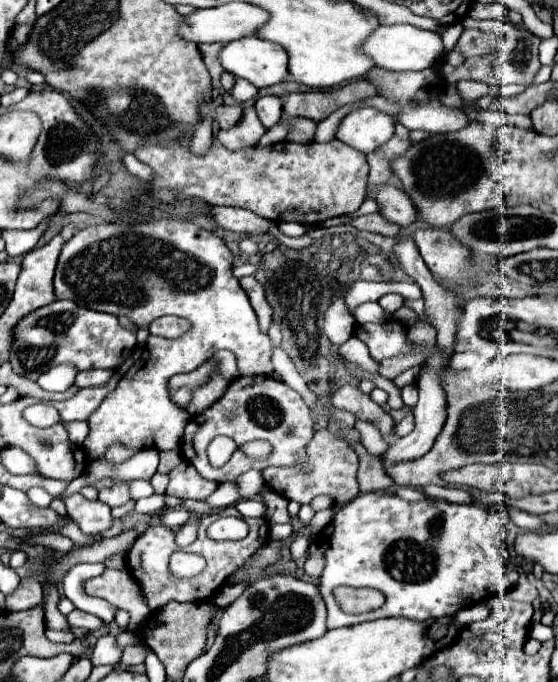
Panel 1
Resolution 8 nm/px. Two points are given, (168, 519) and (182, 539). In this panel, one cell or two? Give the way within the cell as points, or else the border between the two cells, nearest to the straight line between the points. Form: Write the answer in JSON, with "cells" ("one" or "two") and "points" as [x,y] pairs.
{"cells":"two","points":[[174,530],[177,530],[178,528],[182,527],[184,523],[187,523],[193,514]]}

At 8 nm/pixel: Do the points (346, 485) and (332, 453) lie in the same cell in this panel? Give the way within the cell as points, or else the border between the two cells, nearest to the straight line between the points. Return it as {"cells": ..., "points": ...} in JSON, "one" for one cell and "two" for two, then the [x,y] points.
{"cells":"one","points":[[337,480]]}

